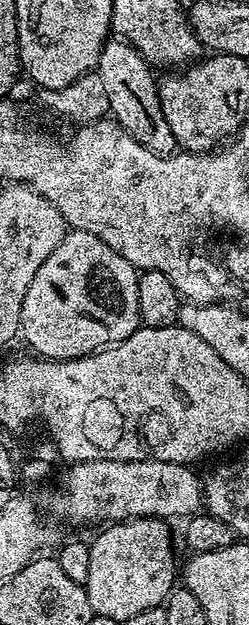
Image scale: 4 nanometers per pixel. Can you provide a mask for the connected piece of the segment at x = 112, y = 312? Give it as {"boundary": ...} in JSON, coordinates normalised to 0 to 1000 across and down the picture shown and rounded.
{"boundary":[[[265,368],[253,386],[221,392],[221,405],[205,405],[205,411],[157,424],[157,437],[141,437],[108,462],[108,475],[92,475],[80,541],[100,541],[149,560],[137,563],[161,573],[233,578],[369,568],[410,555],[494,547],[570,522],[554,438],[554,429],[534,427],[510,411],[430,392],[430,386],[382,379],[382,373]]]}

